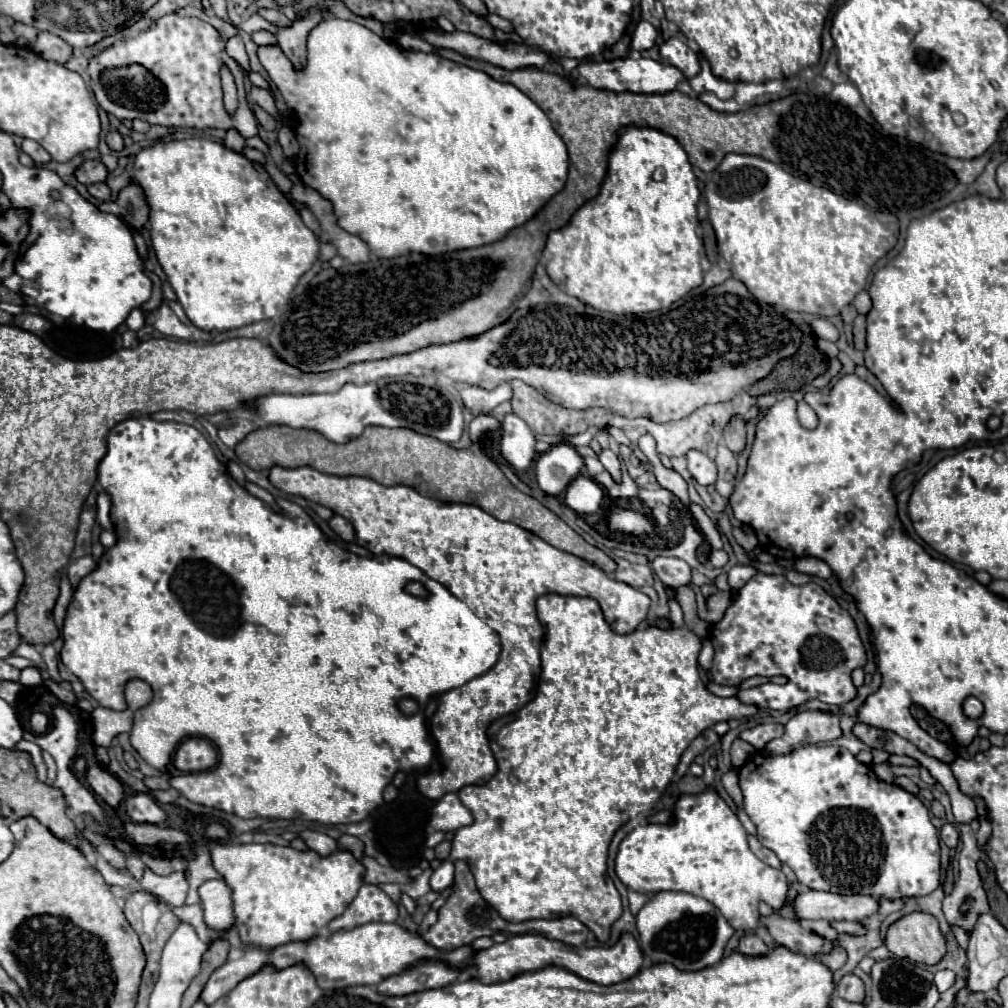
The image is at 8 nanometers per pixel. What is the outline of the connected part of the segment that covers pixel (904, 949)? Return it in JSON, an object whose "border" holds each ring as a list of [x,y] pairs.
{"border":[[[909,913],[891,923],[887,937],[887,949],[901,957],[919,963],[935,965],[945,955],[945,937],[941,935],[939,923],[931,913]]]}

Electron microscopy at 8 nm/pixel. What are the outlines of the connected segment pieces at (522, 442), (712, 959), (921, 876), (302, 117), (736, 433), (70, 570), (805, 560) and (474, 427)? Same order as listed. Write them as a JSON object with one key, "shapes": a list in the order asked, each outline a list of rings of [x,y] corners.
{"shapes":[[[[515,413],[505,415],[503,419],[503,439],[501,439],[501,455],[507,463],[517,471],[523,473],[531,467],[535,459],[535,445],[537,439],[529,425],[519,419]]],[[[661,891],[637,913],[639,947],[653,963],[671,963],[681,971],[701,971],[723,959],[723,949],[735,929],[709,901],[675,891]]],[[[807,745],[807,747],[799,747],[793,753],[787,755],[777,755],[777,757],[765,757],[759,751],[753,753],[745,765],[739,769],[739,787],[743,791],[743,805],[745,805],[745,813],[751,817],[751,821],[757,827],[757,839],[771,849],[781,863],[789,865],[799,883],[811,887],[811,889],[819,889],[819,891],[831,891],[831,893],[843,893],[843,895],[885,895],[887,899],[903,899],[903,897],[921,897],[931,893],[933,889],[939,887],[939,835],[937,829],[933,827],[931,819],[929,819],[929,811],[927,807],[921,803],[921,799],[901,787],[897,787],[895,783],[885,783],[881,781],[869,765],[859,763],[847,749],[843,747],[835,747],[835,745],[827,745],[827,747],[817,747],[817,745]]],[[[323,19],[319,25],[315,25],[315,29],[311,29],[307,37],[307,67],[303,71],[295,71],[291,61],[277,45],[259,47],[257,55],[261,65],[269,73],[271,81],[281,91],[289,111],[299,119],[299,125],[295,129],[297,141],[301,145],[301,151],[295,159],[299,177],[303,179],[305,185],[317,189],[323,197],[327,197],[333,203],[339,227],[365,239],[375,257],[397,257],[407,253],[435,255],[435,253],[447,253],[447,251],[471,249],[495,243],[503,239],[509,231],[531,221],[535,213],[541,211],[543,205],[565,187],[569,171],[569,153],[563,139],[553,131],[547,115],[517,87],[509,83],[499,83],[483,71],[475,71],[471,67],[453,63],[435,53],[399,49],[397,45],[375,35],[373,31],[353,21],[341,21],[341,19]]],[[[733,417],[729,421],[729,425],[725,427],[725,445],[733,451],[733,453],[741,453],[747,445],[747,437],[745,437],[745,421],[741,417]]],[[[91,555],[79,557],[79,559],[75,559],[75,561],[67,567],[67,577],[69,577],[69,583],[71,583],[73,591],[79,587],[79,581],[81,581],[87,573],[91,573],[93,569],[95,569],[95,561],[93,561]]],[[[799,557],[795,561],[795,569],[801,571],[801,573],[807,573],[807,575],[817,575],[817,577],[823,577],[823,579],[829,579],[833,575],[831,567],[817,559],[817,557]]],[[[480,414],[474,418],[469,425],[469,434],[473,442],[478,442],[481,437],[491,430],[498,429],[500,422],[487,414]]]]}

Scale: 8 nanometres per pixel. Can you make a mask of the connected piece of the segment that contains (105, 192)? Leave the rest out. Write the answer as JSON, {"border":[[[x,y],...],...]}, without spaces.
{"border":[[[103,181],[89,185],[87,191],[89,191],[95,199],[99,199],[99,201],[109,201],[109,195],[111,195],[111,189],[109,189],[107,183],[103,183]]]}

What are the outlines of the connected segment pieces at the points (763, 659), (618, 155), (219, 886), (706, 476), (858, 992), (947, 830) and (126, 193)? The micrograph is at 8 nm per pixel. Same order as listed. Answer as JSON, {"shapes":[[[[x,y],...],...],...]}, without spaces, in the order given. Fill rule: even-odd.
{"shapes":[[[[757,573],[747,585],[743,585],[737,593],[729,609],[725,611],[723,619],[713,625],[711,643],[715,647],[713,657],[713,681],[721,685],[735,685],[745,681],[753,675],[773,677],[783,675],[789,679],[785,685],[773,685],[765,683],[761,687],[755,687],[755,697],[745,697],[745,691],[739,691],[739,699],[747,705],[757,705],[763,709],[775,709],[775,711],[789,711],[793,707],[799,707],[807,701],[819,699],[827,705],[843,705],[857,697],[857,687],[853,685],[851,671],[857,667],[863,667],[867,663],[867,653],[863,647],[863,641],[859,637],[857,625],[849,611],[845,611],[823,587],[817,583],[807,585],[793,585],[787,581],[785,575],[765,575]],[[741,655],[749,655],[749,661],[743,661]]],[[[625,127],[609,155],[609,171],[599,195],[585,203],[571,217],[567,227],[549,233],[543,263],[551,281],[585,305],[615,315],[639,315],[669,307],[703,283],[703,271],[699,265],[701,241],[695,231],[699,225],[699,195],[701,191],[689,157],[671,135],[649,127]],[[657,167],[665,169],[663,181],[653,181],[653,171]]],[[[223,879],[207,881],[199,887],[201,903],[205,909],[205,923],[213,929],[229,929],[233,925],[233,901],[231,889]]],[[[689,451],[687,453],[687,467],[699,485],[713,485],[717,481],[715,463],[701,451]]],[[[847,973],[841,977],[835,995],[847,999],[847,1001],[857,1001],[861,1003],[865,997],[865,983],[855,975],[855,973]]],[[[945,823],[939,835],[941,835],[941,839],[945,841],[945,845],[947,845],[947,847],[957,847],[957,839],[959,839],[959,833],[955,831],[955,827],[953,827],[953,825]]],[[[129,183],[117,197],[115,203],[107,203],[109,213],[121,215],[129,225],[141,231],[141,227],[149,219],[149,209],[147,209],[147,197],[143,197],[143,189],[139,189],[137,183]]]]}

